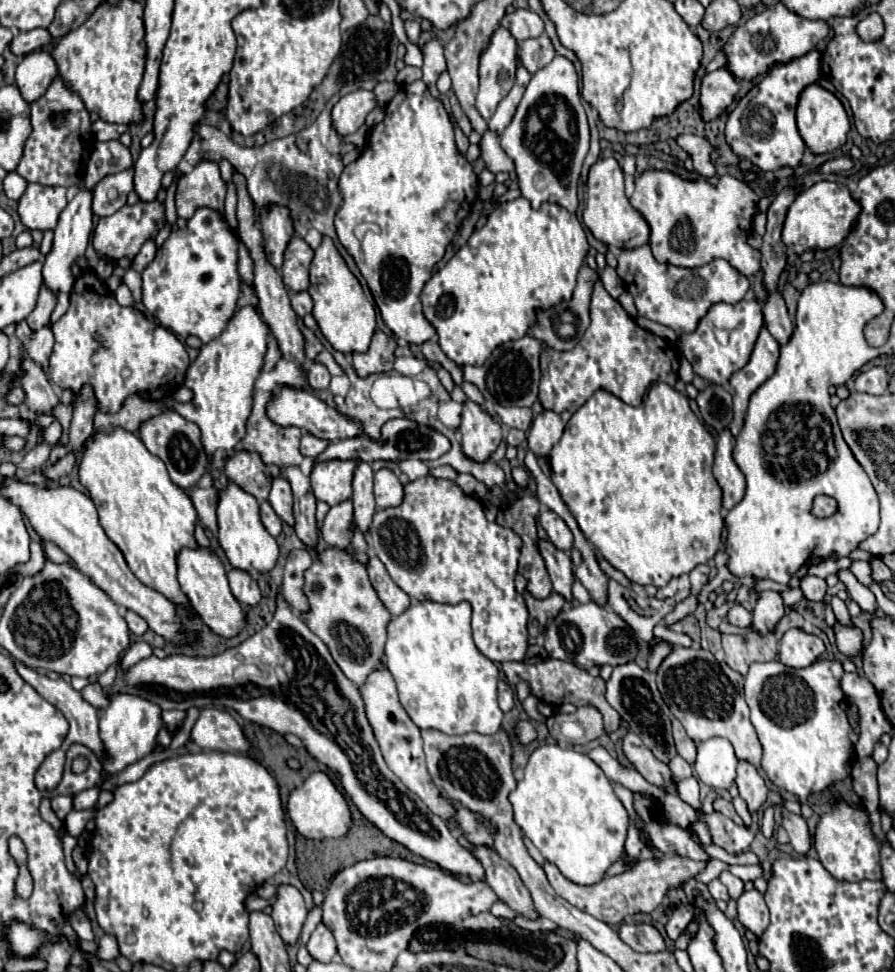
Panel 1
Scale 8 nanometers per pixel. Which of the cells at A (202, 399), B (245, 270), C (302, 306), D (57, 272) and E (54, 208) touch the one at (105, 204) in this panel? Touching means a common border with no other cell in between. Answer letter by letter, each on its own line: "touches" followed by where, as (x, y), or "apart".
A: apart
B: apart
C: apart
D: touches (91, 202)
E: apart

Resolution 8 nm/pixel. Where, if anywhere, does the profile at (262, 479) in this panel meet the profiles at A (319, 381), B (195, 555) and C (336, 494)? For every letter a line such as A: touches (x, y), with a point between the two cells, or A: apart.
A: apart
B: apart
C: apart

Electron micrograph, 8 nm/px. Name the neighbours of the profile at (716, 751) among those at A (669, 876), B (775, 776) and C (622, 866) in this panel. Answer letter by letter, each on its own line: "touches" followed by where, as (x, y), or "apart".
A: apart
B: apart
C: apart

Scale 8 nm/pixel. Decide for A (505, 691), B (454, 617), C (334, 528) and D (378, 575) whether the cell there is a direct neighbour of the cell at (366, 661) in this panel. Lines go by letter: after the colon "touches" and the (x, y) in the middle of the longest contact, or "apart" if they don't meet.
A: apart
B: touches (385, 641)
C: touches (337, 548)
D: touches (376, 592)

